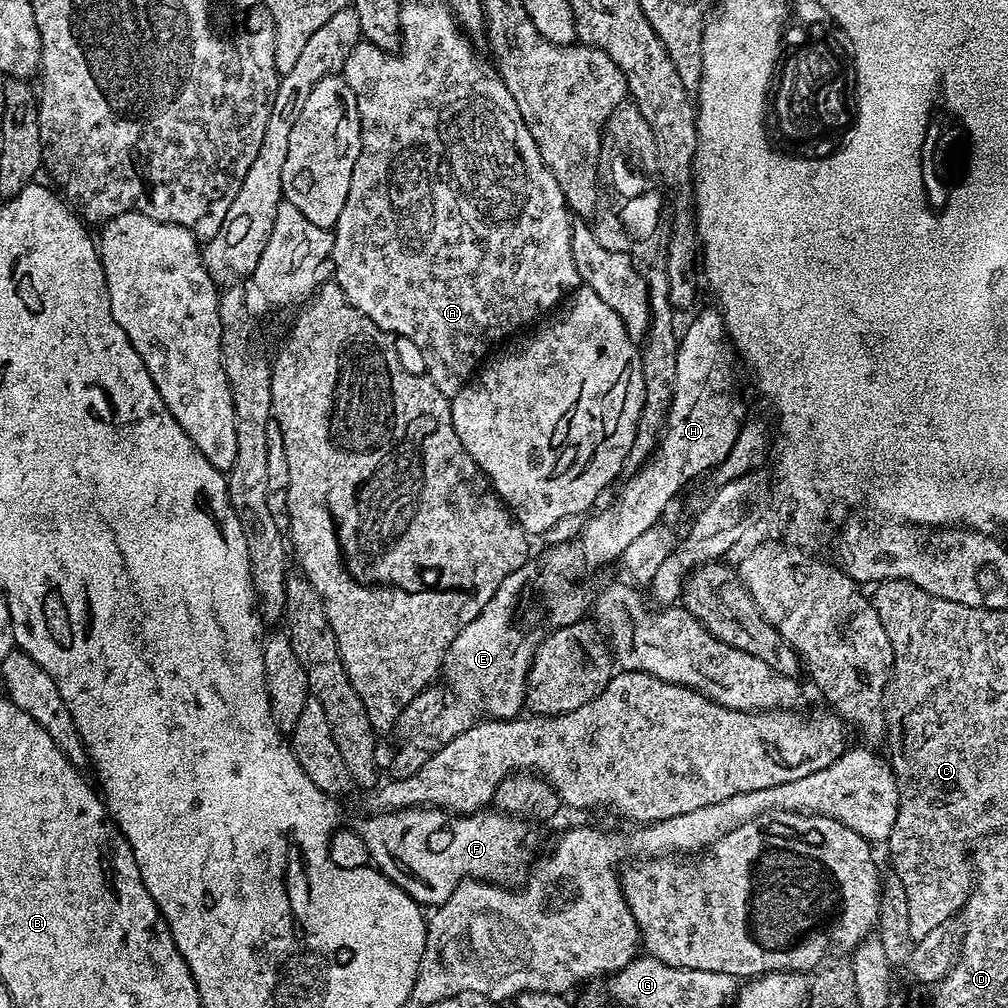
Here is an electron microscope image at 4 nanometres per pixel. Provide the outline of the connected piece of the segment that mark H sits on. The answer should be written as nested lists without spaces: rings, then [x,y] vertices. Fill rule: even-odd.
[[[715,307],[702,309],[692,325],[685,332],[683,329],[676,353],[678,378],[660,445],[636,475],[623,481],[616,501],[606,505],[597,516],[589,515],[588,525],[580,532],[580,552],[592,568],[616,562],[634,538],[660,522],[672,499],[691,480],[710,473],[730,454],[746,423],[744,400],[732,373],[734,349],[724,328],[724,317]]]

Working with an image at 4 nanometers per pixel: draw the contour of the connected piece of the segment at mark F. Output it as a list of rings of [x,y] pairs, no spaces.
[[[400,808],[397,812],[368,814],[358,824],[360,837],[366,842],[368,859],[388,880],[392,880],[403,892],[421,906],[439,906],[463,880],[486,880],[489,884],[520,886],[530,868],[524,839],[528,832],[525,821],[506,816],[495,810],[481,810],[471,814],[449,814],[442,808]]]

